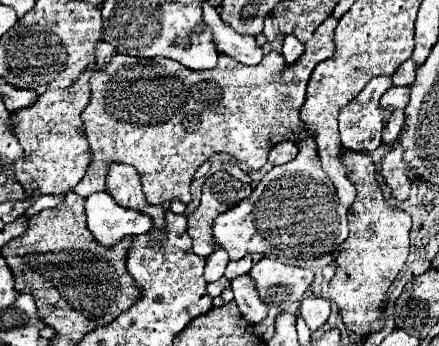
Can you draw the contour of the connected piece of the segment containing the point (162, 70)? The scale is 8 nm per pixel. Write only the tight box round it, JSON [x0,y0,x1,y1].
[72,17,336,205]

